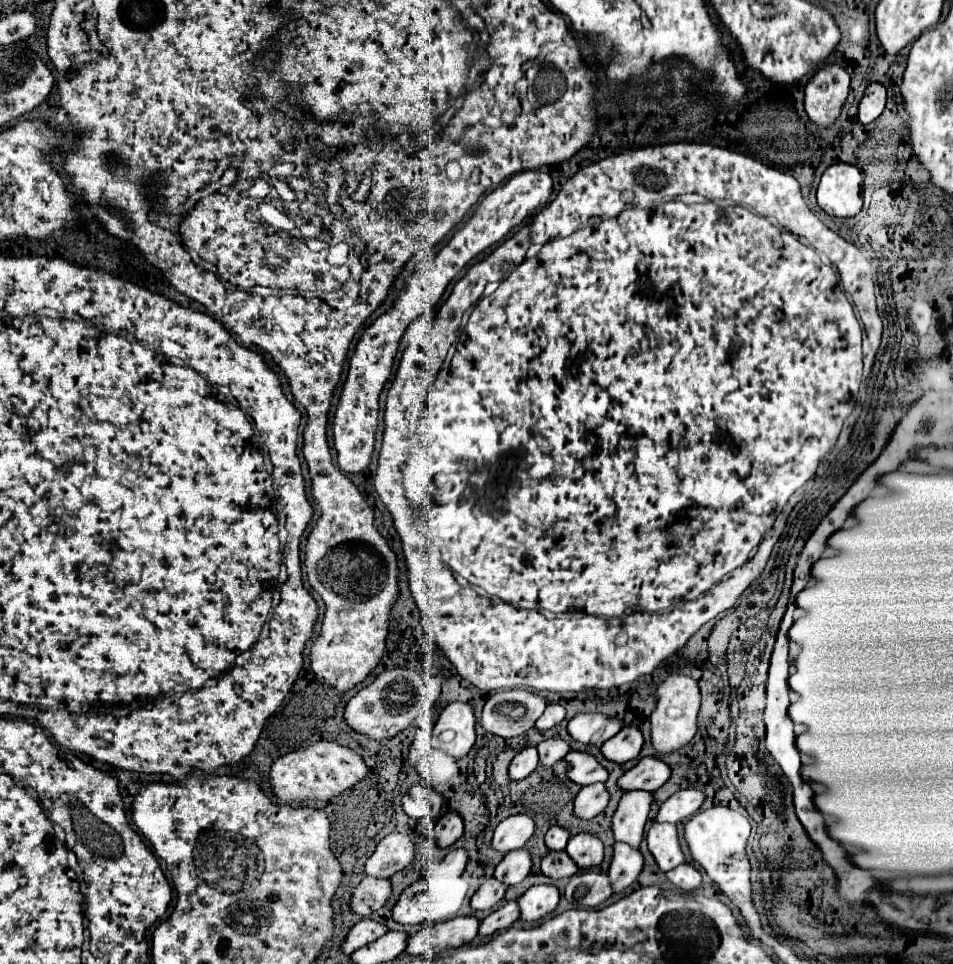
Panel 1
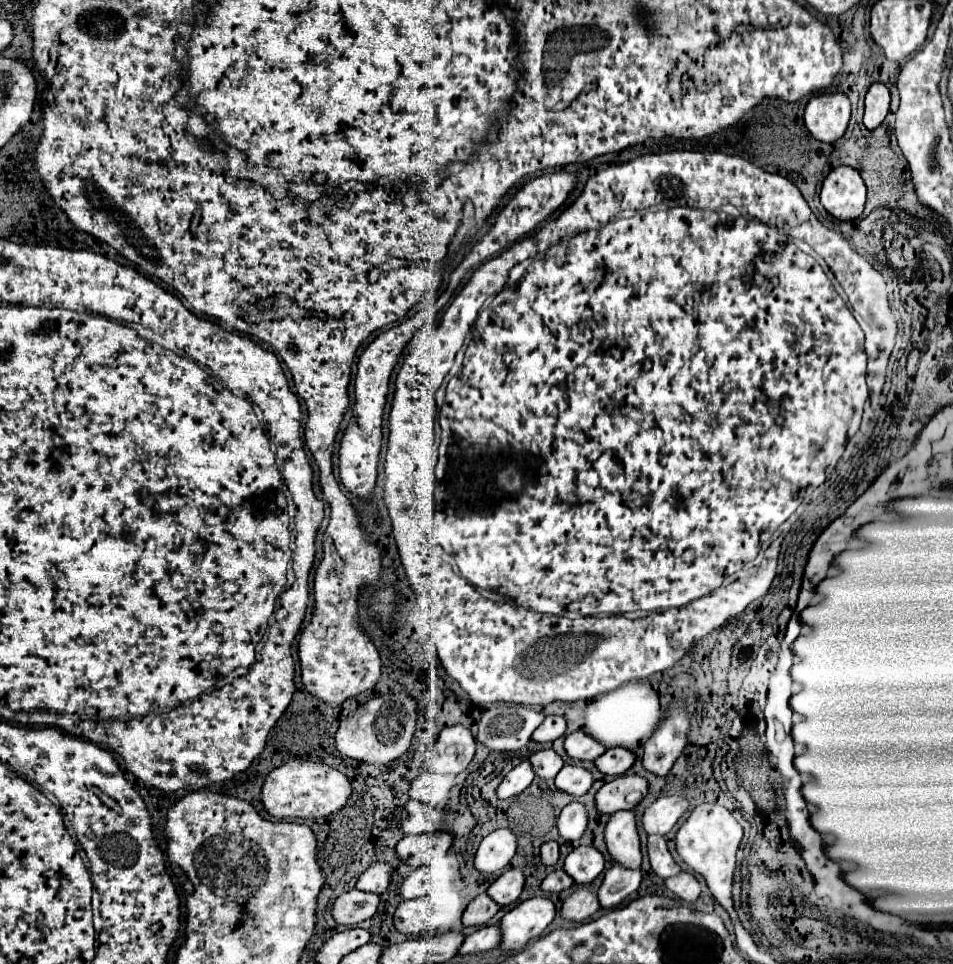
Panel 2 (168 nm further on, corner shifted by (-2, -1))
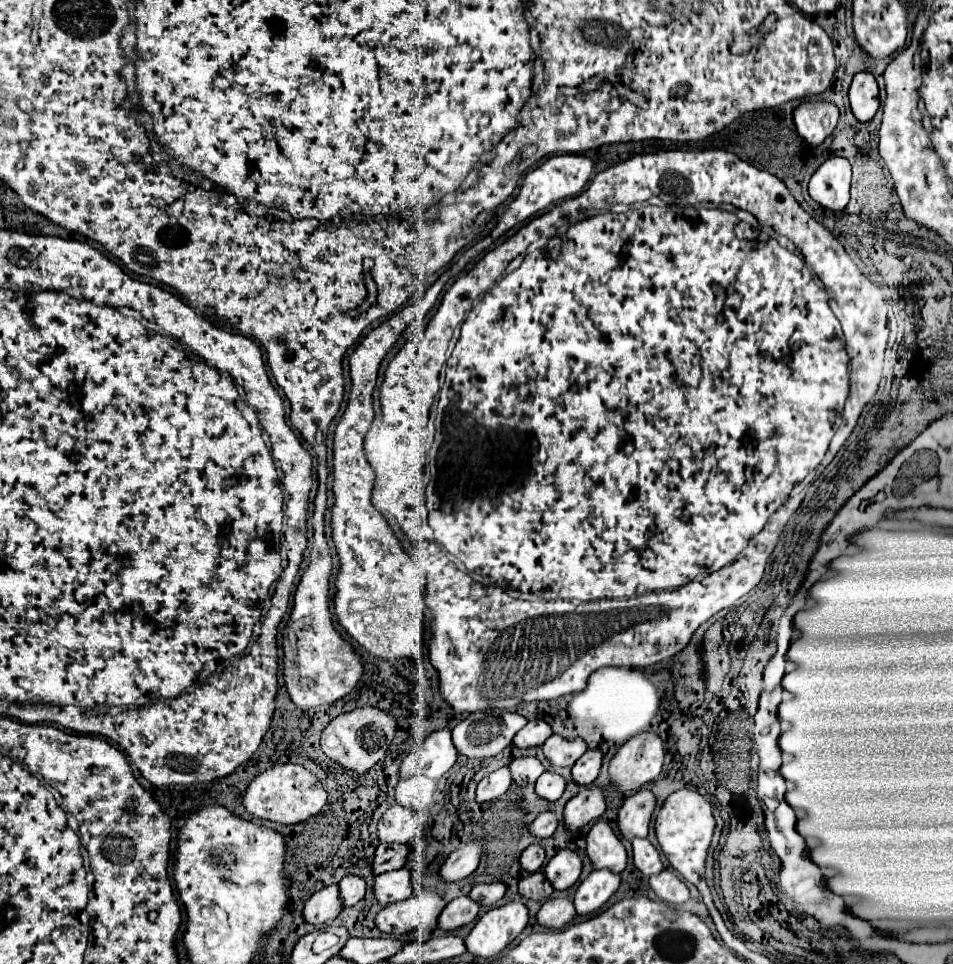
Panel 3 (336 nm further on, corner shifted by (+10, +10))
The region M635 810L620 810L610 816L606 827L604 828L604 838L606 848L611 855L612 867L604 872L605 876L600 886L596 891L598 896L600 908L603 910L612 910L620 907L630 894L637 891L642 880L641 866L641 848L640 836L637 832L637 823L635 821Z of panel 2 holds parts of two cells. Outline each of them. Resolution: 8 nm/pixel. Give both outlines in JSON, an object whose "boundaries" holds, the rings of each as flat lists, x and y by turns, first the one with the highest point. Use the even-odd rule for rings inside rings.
{"boundaries":[[[635,810,615,812,603,831,604,844,614,863,629,869,640,869,642,864,635,813]],[[612,863,612,867,604,874,603,884,596,891,600,908,603,910,620,907,624,900,641,885,641,869,624,868,620,864]]]}

